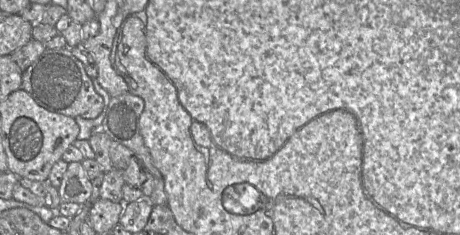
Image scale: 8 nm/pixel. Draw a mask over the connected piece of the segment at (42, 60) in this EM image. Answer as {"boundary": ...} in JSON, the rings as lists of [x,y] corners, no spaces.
{"boundary":[[[68,47],[46,49],[22,72],[21,89],[43,108],[70,117],[96,118],[103,111],[103,98],[94,89],[83,63]]]}

